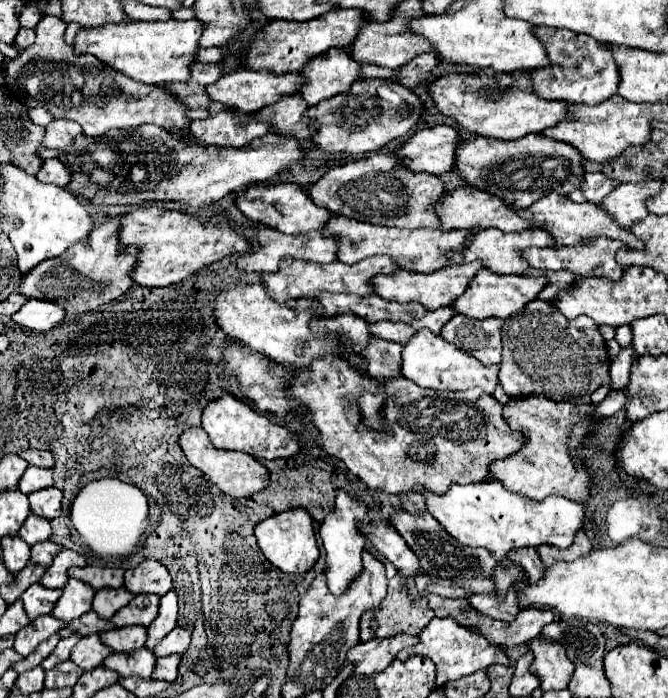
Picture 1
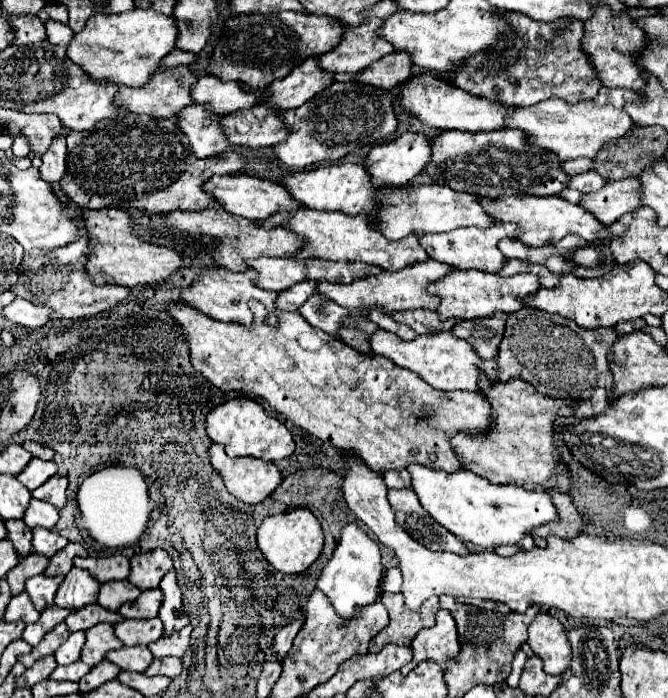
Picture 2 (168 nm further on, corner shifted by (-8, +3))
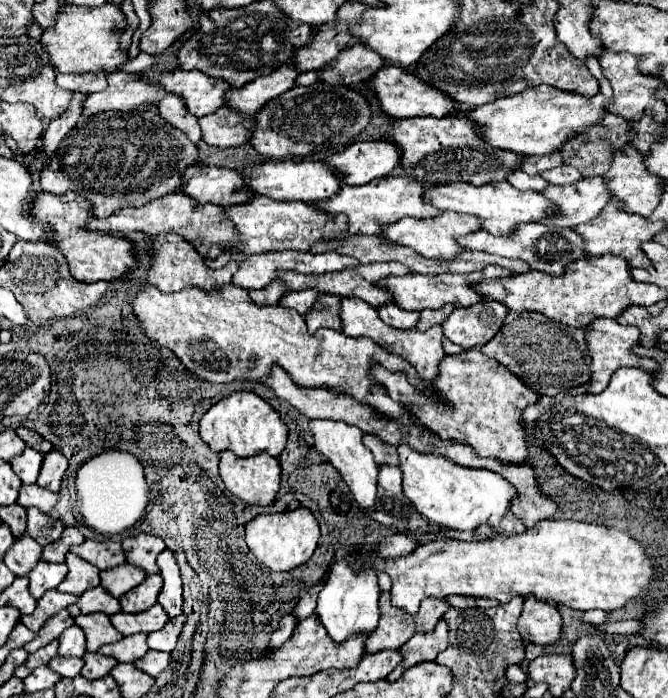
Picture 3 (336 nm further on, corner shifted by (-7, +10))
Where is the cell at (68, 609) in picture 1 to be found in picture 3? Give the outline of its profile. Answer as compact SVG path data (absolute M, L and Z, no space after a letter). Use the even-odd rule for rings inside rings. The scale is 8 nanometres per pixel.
M68 553L66 565L68 565L68 575L56 587L58 591L72 593L72 595L82 595L86 589L100 585L100 577L98 577L100 571L94 565L90 565L88 561L84 561L82 557L78 557L74 553Z

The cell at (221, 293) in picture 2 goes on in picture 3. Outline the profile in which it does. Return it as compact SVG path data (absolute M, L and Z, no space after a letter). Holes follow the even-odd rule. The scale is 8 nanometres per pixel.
M162 233L154 237L154 265L148 271L148 283L156 285L164 293L174 293L186 287L200 287L208 293L220 289L224 283L232 283L232 277L238 269L236 261L228 261L224 267L210 267L208 259L202 257L192 243L176 233Z

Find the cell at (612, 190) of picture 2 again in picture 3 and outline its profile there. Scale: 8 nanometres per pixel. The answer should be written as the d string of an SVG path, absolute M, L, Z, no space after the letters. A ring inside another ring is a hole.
M586 177L574 185L550 185L542 193L548 193L548 197L552 197L552 201L564 209L564 217L550 217L542 223L560 227L576 227L580 223L592 221L596 213L600 213L612 199L604 177Z

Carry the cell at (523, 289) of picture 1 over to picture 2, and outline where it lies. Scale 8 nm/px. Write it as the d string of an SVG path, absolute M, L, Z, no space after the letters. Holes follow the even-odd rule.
M453 270L449 276L437 280L435 284L429 284L429 294L439 296L441 304L437 306L437 316L439 320L447 318L457 318L457 320L471 320L471 318L483 318L491 316L493 312L517 312L523 306L523 298L533 294L539 288L539 280L533 274L515 274L509 278L489 274L489 272L479 272L479 270Z

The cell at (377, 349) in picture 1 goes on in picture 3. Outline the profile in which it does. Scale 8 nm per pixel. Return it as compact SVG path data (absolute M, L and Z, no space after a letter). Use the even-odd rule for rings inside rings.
M320 295L314 309L306 315L308 331L314 333L320 327L330 327L336 331L342 331L342 319L340 319L340 303L342 299L336 295Z

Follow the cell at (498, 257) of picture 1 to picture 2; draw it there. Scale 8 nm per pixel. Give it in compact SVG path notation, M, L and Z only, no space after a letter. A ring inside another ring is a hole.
M497 222L493 224L493 228L485 228L485 230L483 228L457 228L447 234L419 234L419 244L425 248L429 258L449 264L455 270L497 272L505 262L505 256L499 252L497 242L501 238L513 238L515 232L517 232L515 224Z

